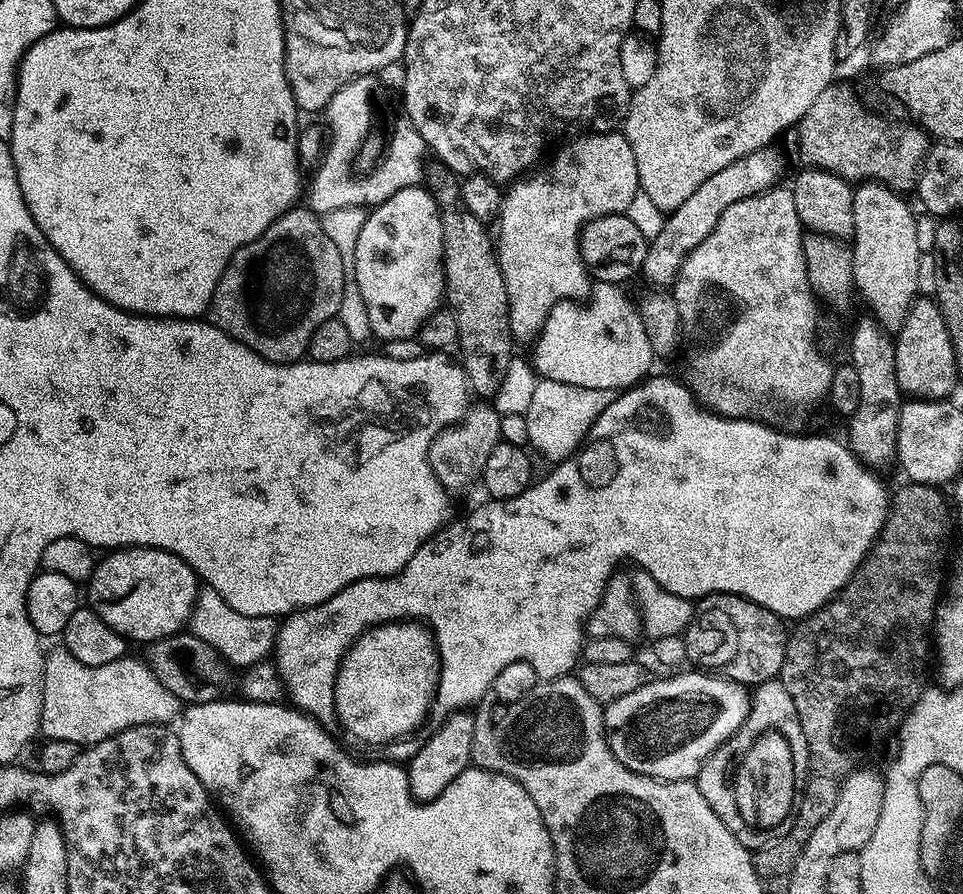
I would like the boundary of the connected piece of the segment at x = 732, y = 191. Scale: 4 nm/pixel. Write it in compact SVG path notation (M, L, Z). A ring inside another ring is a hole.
M770 146L759 148L738 158L738 162L730 162L730 166L718 170L718 174L710 174L710 178L706 178L706 182L702 182L702 186L698 186L698 190L694 190L694 194L690 194L686 202L682 202L682 206L667 213L657 236L650 240L642 269L642 276L656 287L653 289L663 289L660 288L663 284L668 286L675 281L688 255L702 242L706 242L706 238L710 238L710 230L718 226L718 218L722 218L726 206L734 206L734 202L742 198L767 192L781 183L784 162L773 150Z

